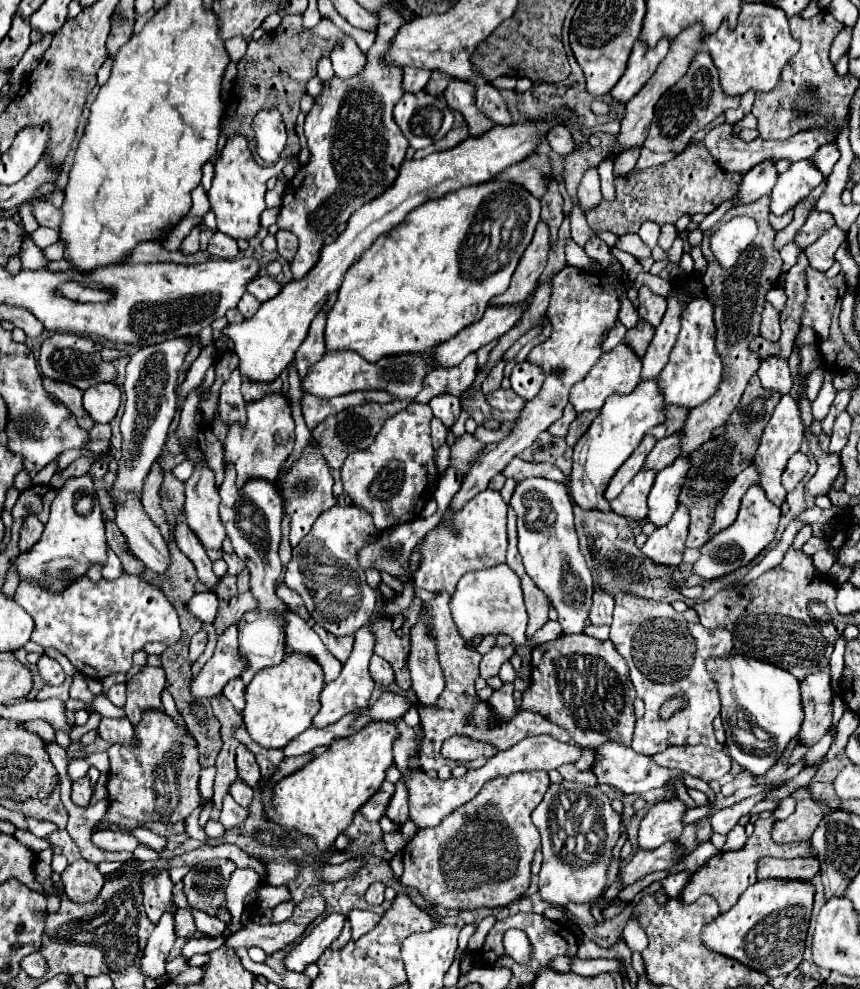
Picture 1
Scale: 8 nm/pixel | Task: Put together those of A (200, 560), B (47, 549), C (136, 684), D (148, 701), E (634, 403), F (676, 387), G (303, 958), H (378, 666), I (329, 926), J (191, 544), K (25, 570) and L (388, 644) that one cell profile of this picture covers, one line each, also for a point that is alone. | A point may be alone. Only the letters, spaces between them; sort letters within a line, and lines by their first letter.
A J
B K
C D
E
F
G I
H
L

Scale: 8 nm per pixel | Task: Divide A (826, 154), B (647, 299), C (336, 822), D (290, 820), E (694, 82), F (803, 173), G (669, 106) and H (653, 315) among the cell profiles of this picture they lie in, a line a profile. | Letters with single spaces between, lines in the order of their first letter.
A
B H
C D
E G
F

